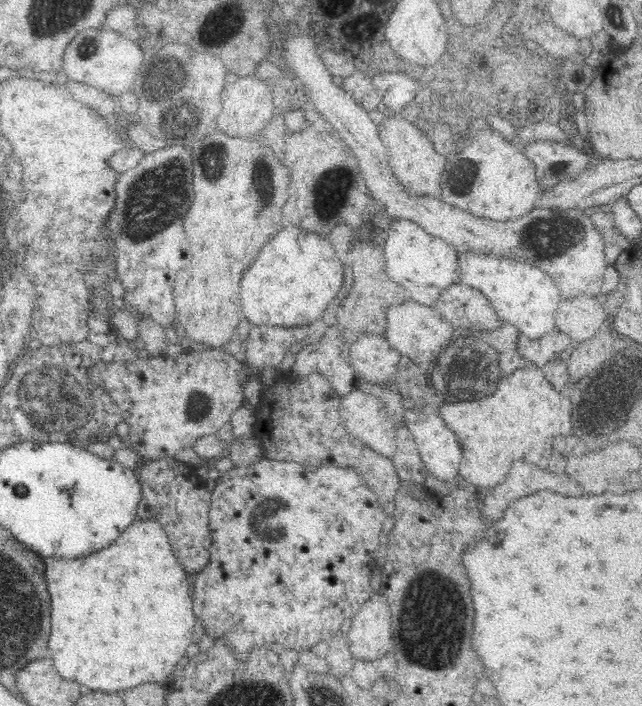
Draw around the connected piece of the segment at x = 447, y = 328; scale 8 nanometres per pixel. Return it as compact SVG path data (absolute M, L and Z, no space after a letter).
M404 302L400 306L392 306L386 314L386 341L390 342L395 352L408 356L412 362L428 362L428 352L438 352L442 344L452 336L452 326L440 318L440 314L428 306L418 302Z

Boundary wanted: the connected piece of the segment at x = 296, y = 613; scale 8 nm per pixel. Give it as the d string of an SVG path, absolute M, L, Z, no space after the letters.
M264 456L259 462L246 467L235 467L231 471L222 472L221 477L210 484L212 506L208 510L210 539L207 551L209 562L197 573L192 603L194 603L194 615L197 622L202 623L210 636L215 640L222 640L230 649L236 651L236 657L245 659L254 647L272 645L274 642L282 644L284 649L310 650L318 641L334 640L337 638L341 623L346 618L361 609L367 599L374 592L370 586L370 575L375 568L372 554L378 547L382 524L388 516L384 509L385 501L379 497L379 493L370 489L370 485L364 481L364 477L354 469L342 469L334 465L320 465L318 468L310 468L294 461L277 461Z

